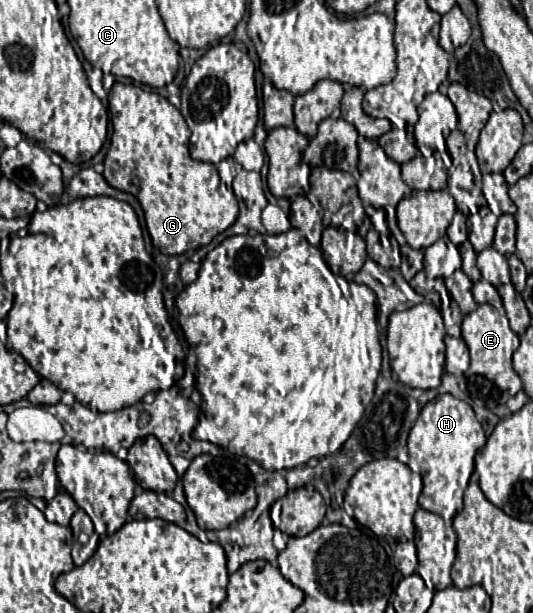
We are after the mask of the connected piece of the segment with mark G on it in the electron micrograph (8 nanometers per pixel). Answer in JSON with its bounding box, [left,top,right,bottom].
[103,83,239,255]

